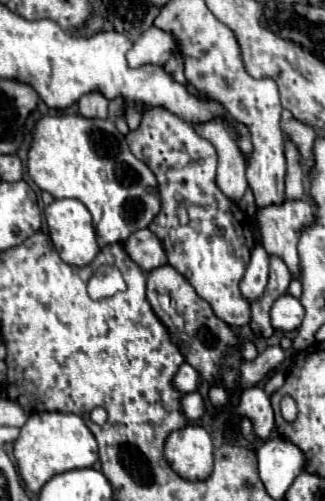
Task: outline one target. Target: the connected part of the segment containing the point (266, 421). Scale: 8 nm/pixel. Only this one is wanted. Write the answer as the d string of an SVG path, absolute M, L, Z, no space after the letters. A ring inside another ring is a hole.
M251 387L243 391L239 405L233 407L223 407L225 413L237 413L243 417L247 417L253 425L253 433L267 441L267 437L271 435L275 423L273 423L273 409L267 407L269 403L269 395L261 387Z

